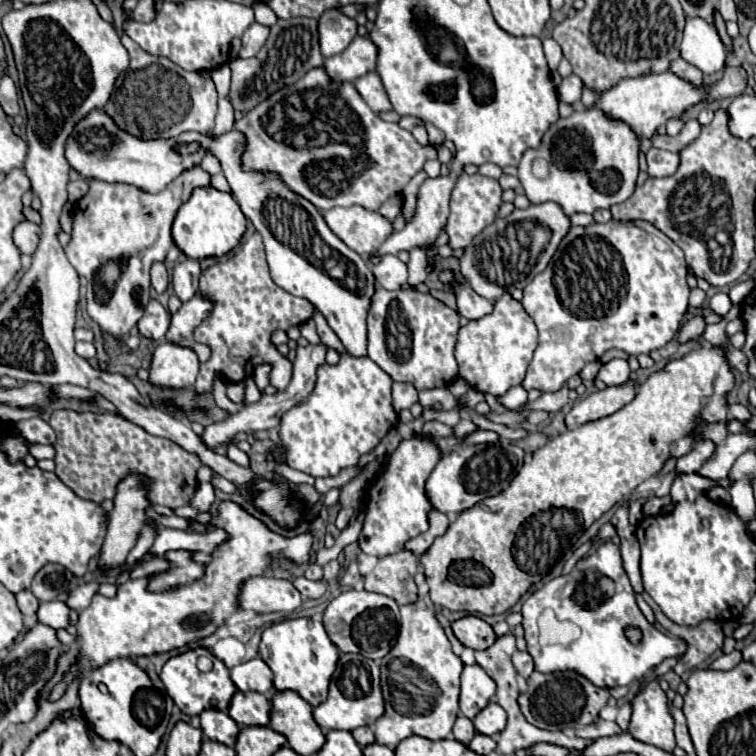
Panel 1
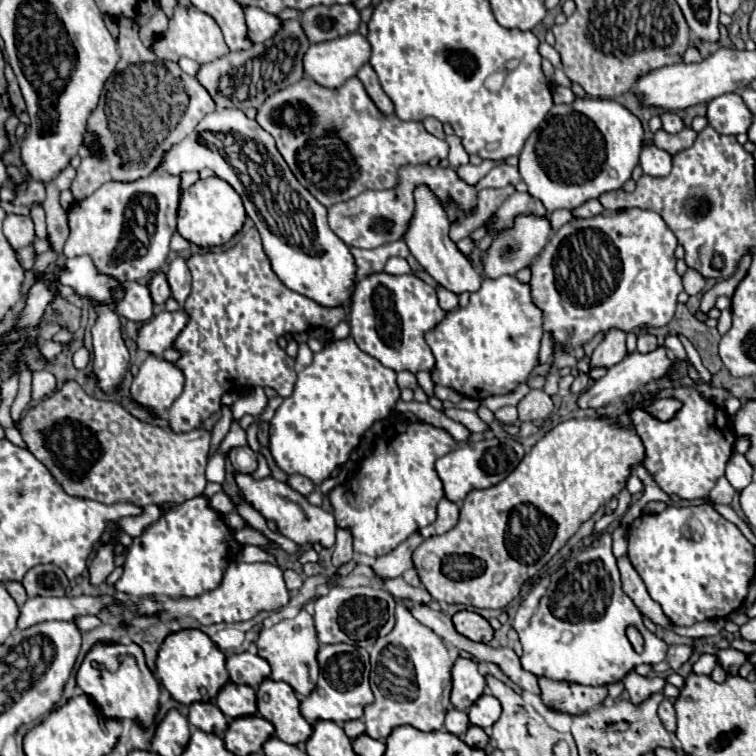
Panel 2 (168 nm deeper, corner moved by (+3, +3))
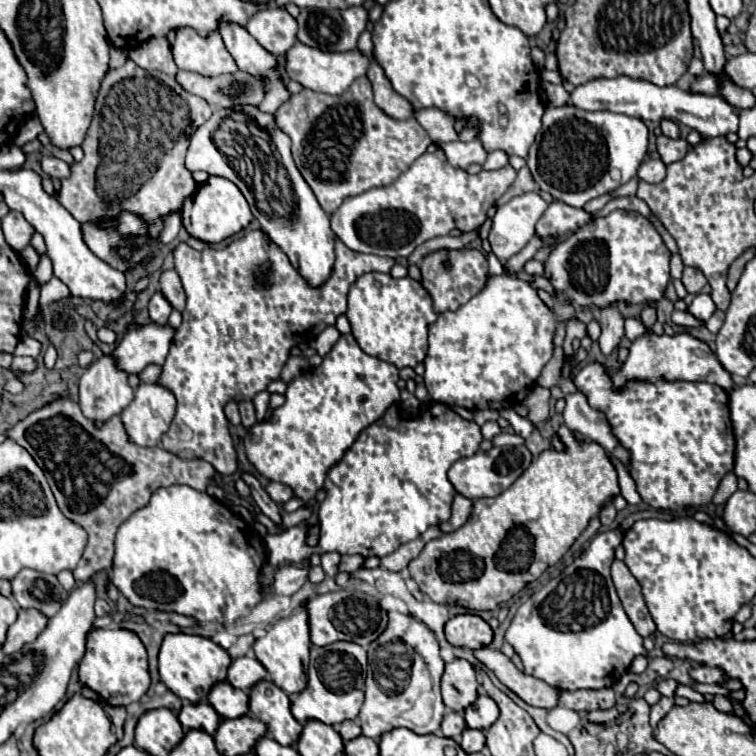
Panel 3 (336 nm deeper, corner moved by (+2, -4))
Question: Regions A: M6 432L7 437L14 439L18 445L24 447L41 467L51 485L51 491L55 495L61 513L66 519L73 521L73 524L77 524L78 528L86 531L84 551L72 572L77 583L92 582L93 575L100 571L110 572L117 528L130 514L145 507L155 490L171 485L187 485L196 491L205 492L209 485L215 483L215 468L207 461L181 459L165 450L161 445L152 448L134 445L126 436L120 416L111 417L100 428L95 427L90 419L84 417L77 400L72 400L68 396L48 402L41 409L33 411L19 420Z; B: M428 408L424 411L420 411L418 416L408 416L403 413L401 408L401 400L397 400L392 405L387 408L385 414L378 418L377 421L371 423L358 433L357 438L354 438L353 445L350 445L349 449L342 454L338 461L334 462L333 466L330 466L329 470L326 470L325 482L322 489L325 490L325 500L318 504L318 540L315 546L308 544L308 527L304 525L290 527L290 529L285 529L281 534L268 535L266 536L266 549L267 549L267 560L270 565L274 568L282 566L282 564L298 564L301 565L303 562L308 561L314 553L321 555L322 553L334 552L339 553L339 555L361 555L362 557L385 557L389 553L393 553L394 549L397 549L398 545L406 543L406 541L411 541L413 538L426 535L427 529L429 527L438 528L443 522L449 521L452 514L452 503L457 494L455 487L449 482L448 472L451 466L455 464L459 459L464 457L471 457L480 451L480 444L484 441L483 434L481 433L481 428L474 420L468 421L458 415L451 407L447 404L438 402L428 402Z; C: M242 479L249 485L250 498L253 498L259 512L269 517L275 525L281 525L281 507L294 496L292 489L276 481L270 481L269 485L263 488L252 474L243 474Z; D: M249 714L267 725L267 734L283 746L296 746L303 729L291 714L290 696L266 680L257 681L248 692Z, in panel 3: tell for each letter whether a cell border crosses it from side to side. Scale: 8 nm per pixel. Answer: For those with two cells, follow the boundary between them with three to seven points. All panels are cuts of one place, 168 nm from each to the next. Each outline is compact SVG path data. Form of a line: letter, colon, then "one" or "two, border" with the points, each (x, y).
A: one
B: one
C: two, border (264, 488), (270, 498), (280, 507)
D: one

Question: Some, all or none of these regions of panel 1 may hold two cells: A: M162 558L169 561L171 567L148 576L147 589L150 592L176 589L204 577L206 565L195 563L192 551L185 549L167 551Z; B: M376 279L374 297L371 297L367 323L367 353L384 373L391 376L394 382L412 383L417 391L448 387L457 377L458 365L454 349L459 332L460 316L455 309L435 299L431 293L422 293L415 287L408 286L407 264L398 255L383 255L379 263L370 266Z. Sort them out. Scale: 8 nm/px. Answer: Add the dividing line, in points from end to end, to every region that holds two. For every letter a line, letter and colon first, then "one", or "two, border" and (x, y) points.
A: one
B: two, border (377, 285), (389, 290), (407, 285)

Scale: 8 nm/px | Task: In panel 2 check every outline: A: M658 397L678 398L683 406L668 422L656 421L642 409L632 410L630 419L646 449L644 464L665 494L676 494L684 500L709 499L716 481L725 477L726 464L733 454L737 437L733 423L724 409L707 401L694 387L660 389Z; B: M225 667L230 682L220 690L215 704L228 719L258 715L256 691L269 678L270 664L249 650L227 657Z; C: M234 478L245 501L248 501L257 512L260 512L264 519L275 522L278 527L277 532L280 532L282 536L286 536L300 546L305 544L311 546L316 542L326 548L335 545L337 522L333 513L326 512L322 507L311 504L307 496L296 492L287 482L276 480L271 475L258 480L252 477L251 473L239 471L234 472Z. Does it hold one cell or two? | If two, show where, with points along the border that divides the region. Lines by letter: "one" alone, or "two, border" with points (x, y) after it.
A: one
B: two, border (230, 681), (249, 685), (255, 691)
C: one

